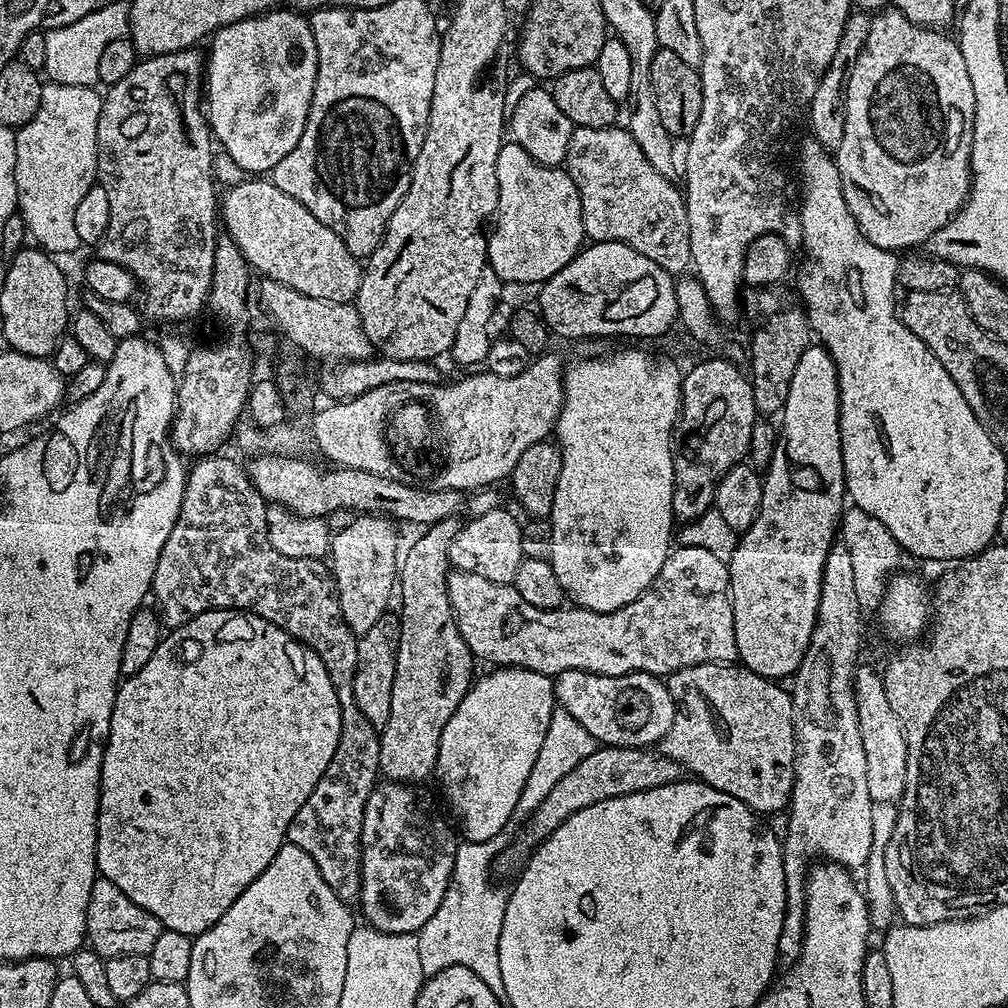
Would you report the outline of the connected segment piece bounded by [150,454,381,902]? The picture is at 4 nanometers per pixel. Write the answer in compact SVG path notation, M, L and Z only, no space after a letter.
M220 455L199 457L193 463L196 465L187 469L182 506L174 530L170 530L166 546L162 546L150 596L153 601L156 599L154 608L165 629L181 628L198 614L215 608L235 608L253 612L278 626L322 658L322 666L326 666L338 694L342 730L326 774L318 778L318 786L314 786L310 798L302 802L290 822L287 843L314 858L318 874L326 878L326 886L340 900L356 902L362 886L362 814L366 798L370 798L381 775L380 733L354 702L358 636L342 618L331 567L324 560L286 558L286 554L278 554L270 546L266 530L269 505L252 487L245 465Z

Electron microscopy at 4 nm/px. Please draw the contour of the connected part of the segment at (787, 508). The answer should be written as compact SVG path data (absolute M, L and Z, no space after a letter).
M813 346L805 350L802 354L802 359L798 362L798 367L794 370L794 378L790 378L790 394L786 394L786 402L784 403L783 412L778 416L778 439L776 442L776 448L773 450L773 454L769 459L767 467L763 469L762 479L764 485L762 486L762 502L760 503L760 509L758 514L754 518L754 522L747 530L739 537L734 554L729 560L727 560L728 566L728 597L732 599L732 613L734 614L734 642L736 643L736 654L739 663L743 667L748 668L754 674L764 676L767 680L774 680L777 682L783 681L783 676L787 678L795 677L798 666L802 662L802 658L806 654L806 650L810 646L810 638L814 634L814 626L816 625L816 615L818 614L818 598L822 594L822 570L826 566L826 554L831 550L834 541L838 536L838 529L840 527L840 514L846 507L846 489L844 486L844 459L842 458L842 446L840 445L840 387L838 386L838 374L836 373L836 367L832 361L832 355L823 346Z

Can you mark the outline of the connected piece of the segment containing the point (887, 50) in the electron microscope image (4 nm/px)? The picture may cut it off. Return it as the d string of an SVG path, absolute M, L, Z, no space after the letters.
M888 6L872 16L872 25L870 26L870 34L866 34L866 46L862 46L862 54L858 54L858 58L854 62L852 72L848 75L848 86L844 90L844 113L846 114L846 130L842 130L842 142L834 150L834 159L838 166L838 174L842 182L842 194L846 198L846 206L850 210L850 214L854 214L854 218L858 222L858 226L862 230L862 234L870 242L874 242L874 246L886 248L889 250L901 250L900 248L908 248L904 250L912 250L915 244L920 246L927 245L928 239L934 234L938 234L938 230L942 230L942 226L946 226L946 222L950 222L960 212L960 208L968 201L968 194L972 191L972 135L974 134L974 114L976 113L976 103L974 102L974 86L970 82L970 70L966 70L966 58L962 58L962 50L959 43L955 39L952 40L940 30L924 28L921 24L915 24L906 18L906 14L902 14L898 9Z

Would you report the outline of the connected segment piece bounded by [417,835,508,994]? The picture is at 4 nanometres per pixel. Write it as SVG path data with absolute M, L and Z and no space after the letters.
M498 835L484 842L464 840L457 843L452 880L442 898L442 906L434 910L434 918L430 918L430 922L426 922L426 926L422 926L417 935L419 960L422 961L425 977L438 974L450 966L466 966L474 970L474 974L478 974L478 978L482 978L482 982L486 982L486 986L490 986L493 992L503 993L502 970L498 970L498 938L502 934L502 918L506 914L508 892L492 885L492 860L494 864L505 847L504 839L503 835Z

